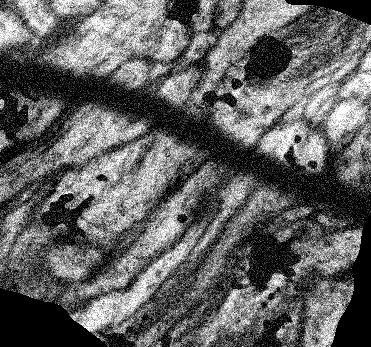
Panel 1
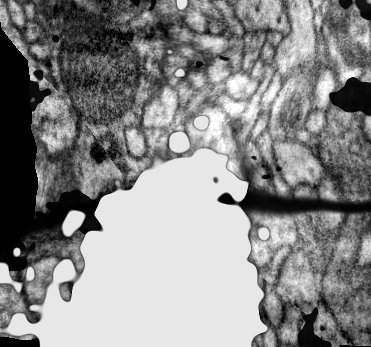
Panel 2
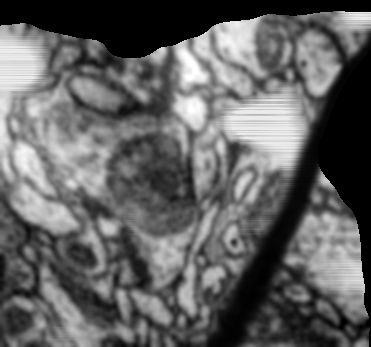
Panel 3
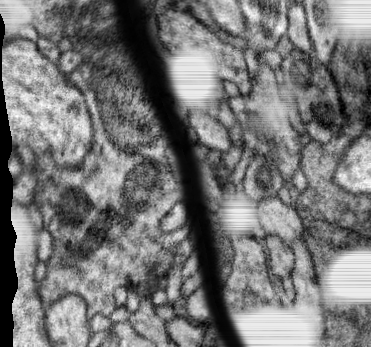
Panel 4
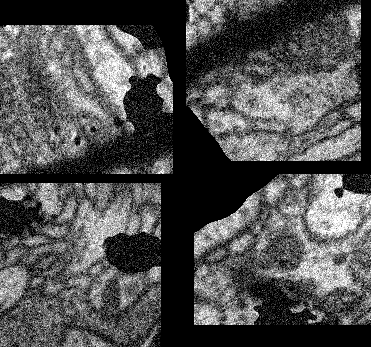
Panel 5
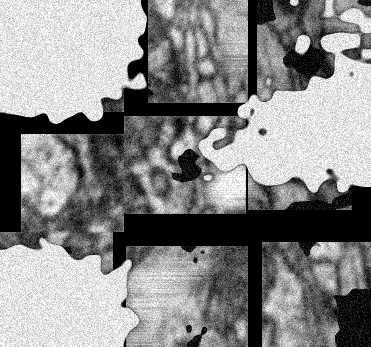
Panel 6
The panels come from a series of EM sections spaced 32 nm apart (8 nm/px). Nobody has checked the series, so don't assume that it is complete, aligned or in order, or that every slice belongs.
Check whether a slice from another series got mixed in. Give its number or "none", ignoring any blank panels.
1

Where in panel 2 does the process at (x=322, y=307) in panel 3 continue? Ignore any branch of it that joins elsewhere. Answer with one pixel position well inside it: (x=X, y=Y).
(x=16, y=10)

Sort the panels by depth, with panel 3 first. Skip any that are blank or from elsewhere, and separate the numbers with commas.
3, 4, 5, 2, 6

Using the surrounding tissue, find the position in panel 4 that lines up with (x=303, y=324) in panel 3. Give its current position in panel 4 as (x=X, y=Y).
(x=71, y=29)

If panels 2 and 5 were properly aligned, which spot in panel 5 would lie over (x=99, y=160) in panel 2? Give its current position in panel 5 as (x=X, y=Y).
(x=337, y=264)

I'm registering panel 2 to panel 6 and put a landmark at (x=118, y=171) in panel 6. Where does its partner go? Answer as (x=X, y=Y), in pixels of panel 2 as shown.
(x=80, y=87)

